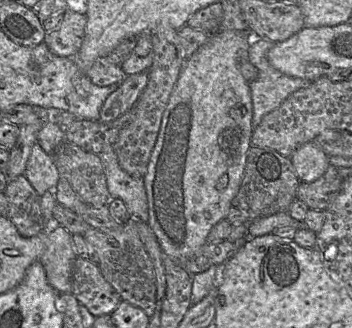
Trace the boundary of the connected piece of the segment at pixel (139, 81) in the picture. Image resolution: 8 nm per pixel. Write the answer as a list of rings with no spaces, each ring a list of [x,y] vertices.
[[[148,71],[128,75],[100,109],[99,121],[111,122],[133,108],[148,83]]]

